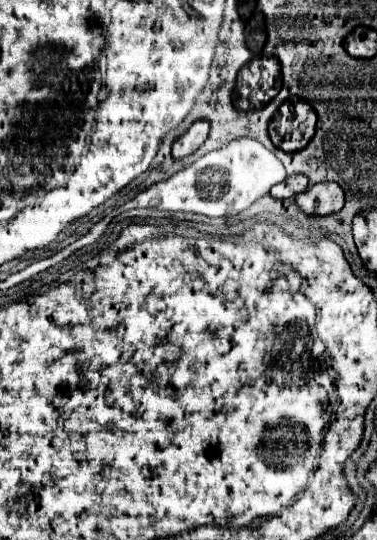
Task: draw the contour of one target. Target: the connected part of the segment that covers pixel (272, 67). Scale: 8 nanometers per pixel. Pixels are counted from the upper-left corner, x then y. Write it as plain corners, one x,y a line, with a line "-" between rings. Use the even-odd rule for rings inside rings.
252,57
238,73
234,105
238,109
264,107
282,87
280,65
274,57

